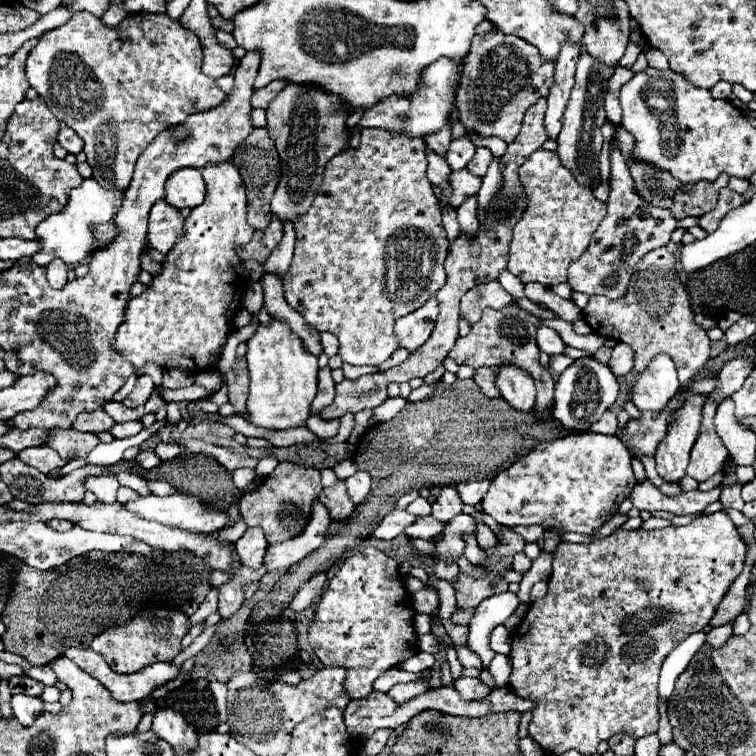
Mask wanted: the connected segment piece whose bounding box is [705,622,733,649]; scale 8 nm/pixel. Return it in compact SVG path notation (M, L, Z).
M733 622L721 627L713 628L707 633L705 642L711 647L718 648L723 645L732 635Z

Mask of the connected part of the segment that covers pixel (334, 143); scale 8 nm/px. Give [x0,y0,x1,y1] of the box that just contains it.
[267,85,349,221]

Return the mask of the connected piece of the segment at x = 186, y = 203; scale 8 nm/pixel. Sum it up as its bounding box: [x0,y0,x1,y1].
[165,169,205,209]

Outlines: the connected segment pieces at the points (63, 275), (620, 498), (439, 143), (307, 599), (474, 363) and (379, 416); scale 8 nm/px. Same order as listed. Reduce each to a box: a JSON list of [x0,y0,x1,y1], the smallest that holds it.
[[47,259,67,289],[481,433,637,533],[423,125,451,155],[291,571,327,611],[449,303,555,413],[371,397,407,423]]

